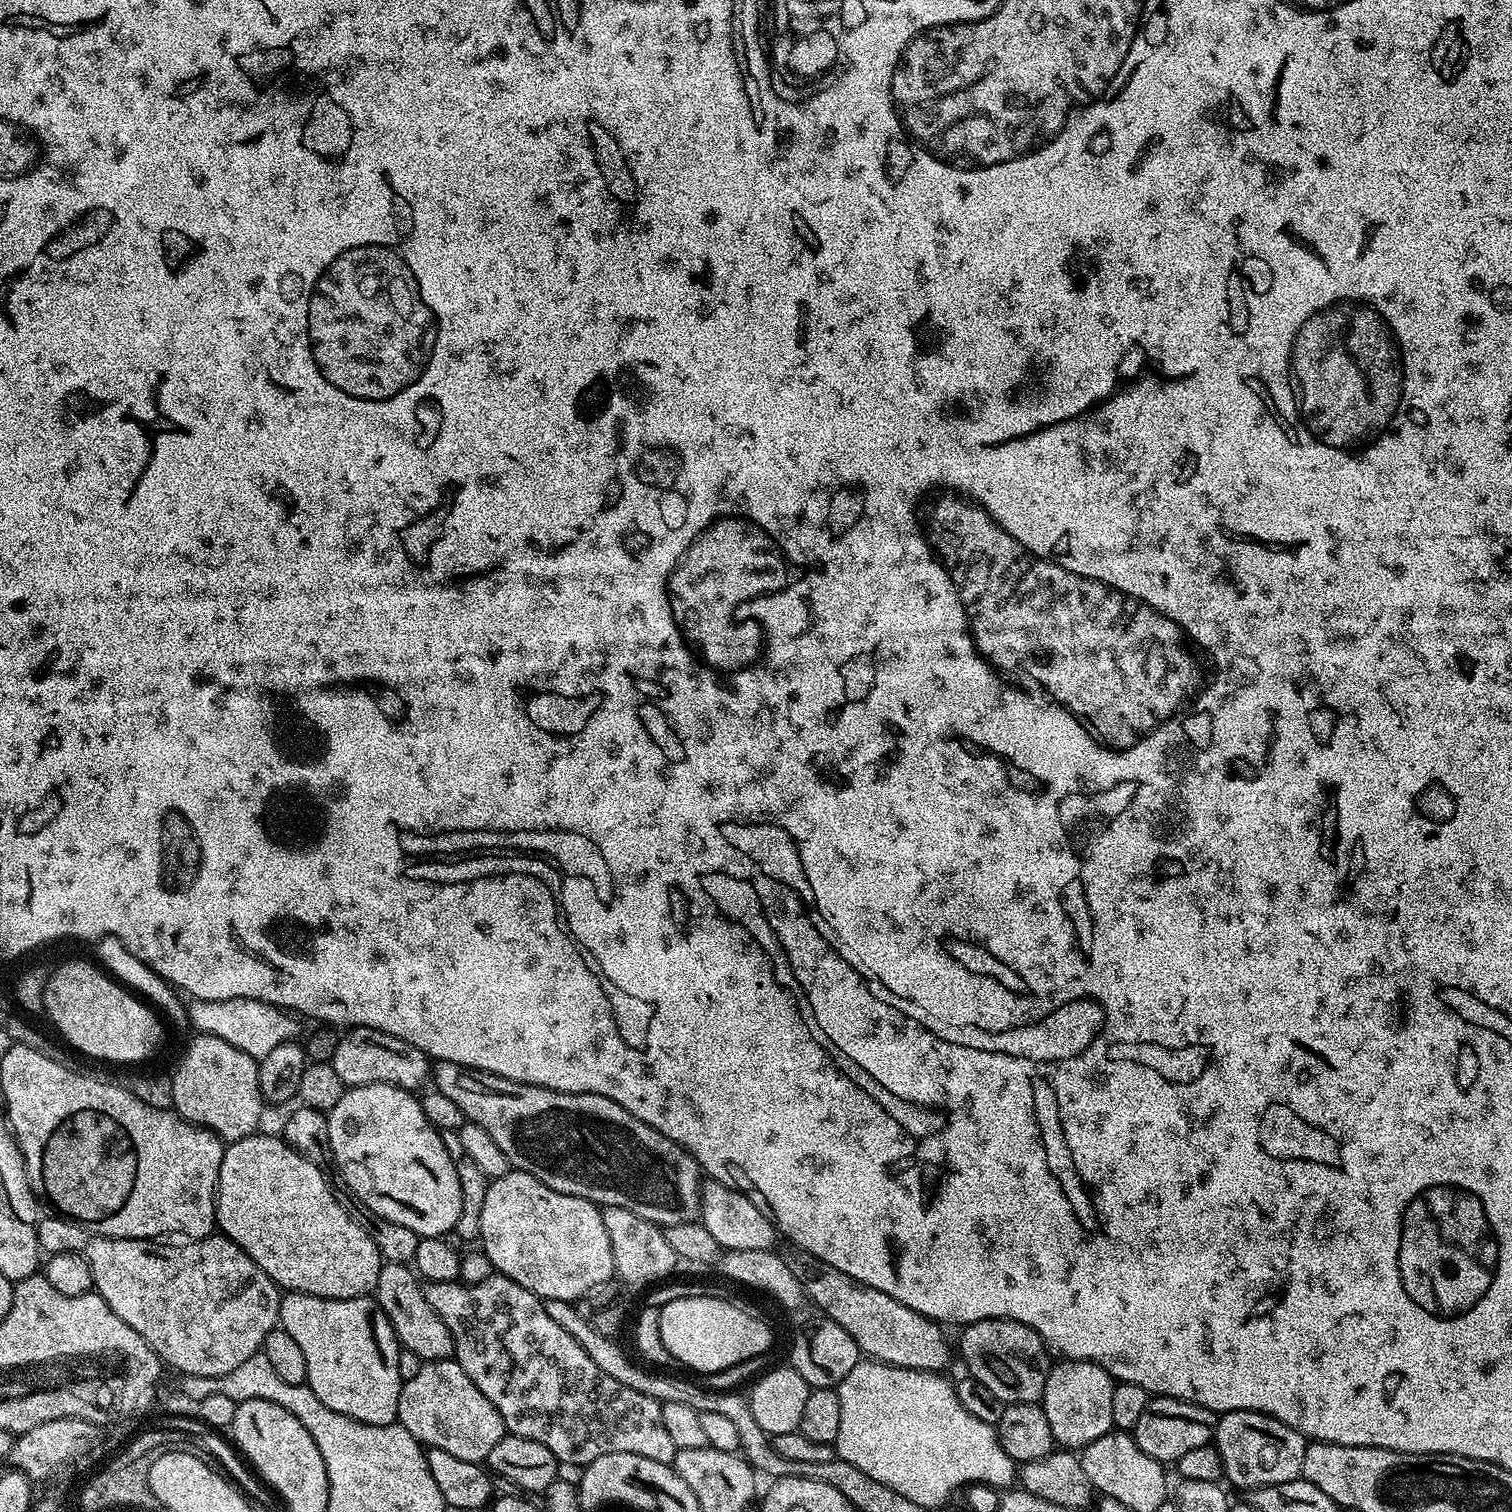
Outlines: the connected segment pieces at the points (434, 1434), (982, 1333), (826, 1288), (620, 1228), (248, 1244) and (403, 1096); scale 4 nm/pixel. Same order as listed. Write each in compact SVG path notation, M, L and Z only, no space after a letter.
M454 1358L421 1363L418 1375L401 1383L396 1419L421 1445L446 1450L446 1454L463 1460L487 1461L490 1450L506 1435L502 1414L494 1410L494 1402L470 1382Z
M979 1320L963 1325L961 1332L964 1333L960 1336L960 1352L968 1367L965 1368L967 1375L989 1387L1006 1406L1034 1404L1041 1399L1050 1367L1050 1353L1033 1328L1017 1320Z
M792 1250L786 1256L790 1274L798 1278L804 1288L804 1295L821 1308L829 1320L838 1322L854 1342L858 1342L865 1357L879 1360L881 1364L893 1364L899 1368L913 1368L919 1372L945 1371L952 1352L948 1349L948 1340L944 1337L945 1329L929 1316L918 1314L910 1306L902 1306L890 1294L874 1290L865 1284L859 1284L850 1274L834 1270L830 1262L814 1258L814 1254Z
M609 1204L603 1205L602 1223L606 1225L606 1234L610 1234L610 1250L614 1254L614 1266L616 1267L615 1275L623 1283L629 1286L637 1286L636 1284L656 1286L671 1277L668 1275L675 1270L678 1257L674 1247L670 1246L666 1240L665 1229L660 1225L650 1222L646 1218L638 1218L638 1214L634 1214L634 1210L626 1210L626 1206L610 1206Z
M253 1134L241 1140L233 1140L225 1147L222 1166L218 1170L218 1182L216 1183L216 1228L219 1229L227 1240L234 1241L281 1290L305 1292L311 1296L321 1296L331 1300L372 1296L378 1286L378 1274L380 1273L382 1261L378 1246L372 1241L370 1234L366 1234L366 1230L362 1230L362 1226L358 1226L358 1222L354 1222L352 1215L341 1206L336 1198L333 1185L331 1183L328 1185L327 1178L320 1173L323 1172L321 1165L302 1158L302 1154L298 1154L279 1135L260 1135Z
M367 1084L357 1088L348 1088L338 1098L338 1106L334 1106L326 1114L328 1118L328 1129L330 1130L330 1150L335 1167L340 1167L343 1183L347 1184L353 1196L361 1204L367 1206L374 1214L386 1218L390 1222L398 1222L398 1226L406 1226L406 1230L414 1230L421 1238L425 1236L447 1237L455 1229L458 1222L458 1214L462 1214L462 1186L458 1182L458 1170L446 1150L446 1146L440 1137L441 1132L428 1121L426 1114L422 1114L422 1106L415 1091L407 1088L395 1088L389 1084Z

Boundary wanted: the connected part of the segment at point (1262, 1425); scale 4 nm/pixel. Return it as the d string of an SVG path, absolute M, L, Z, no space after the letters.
M1234 1410L1216 1421L1214 1447L1220 1453L1227 1479L1240 1484L1263 1486L1301 1479L1302 1458L1306 1458L1308 1446L1304 1433L1264 1412Z

